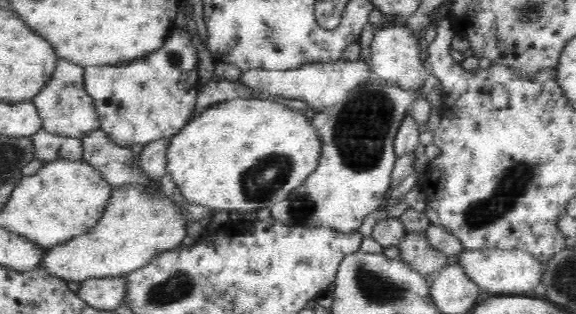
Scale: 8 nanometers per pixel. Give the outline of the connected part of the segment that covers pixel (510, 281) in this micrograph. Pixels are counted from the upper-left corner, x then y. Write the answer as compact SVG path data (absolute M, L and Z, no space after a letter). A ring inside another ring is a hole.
M478 249L464 250L457 256L458 265L470 281L488 294L522 294L530 292L536 284L540 284L542 264L534 255L518 249Z

